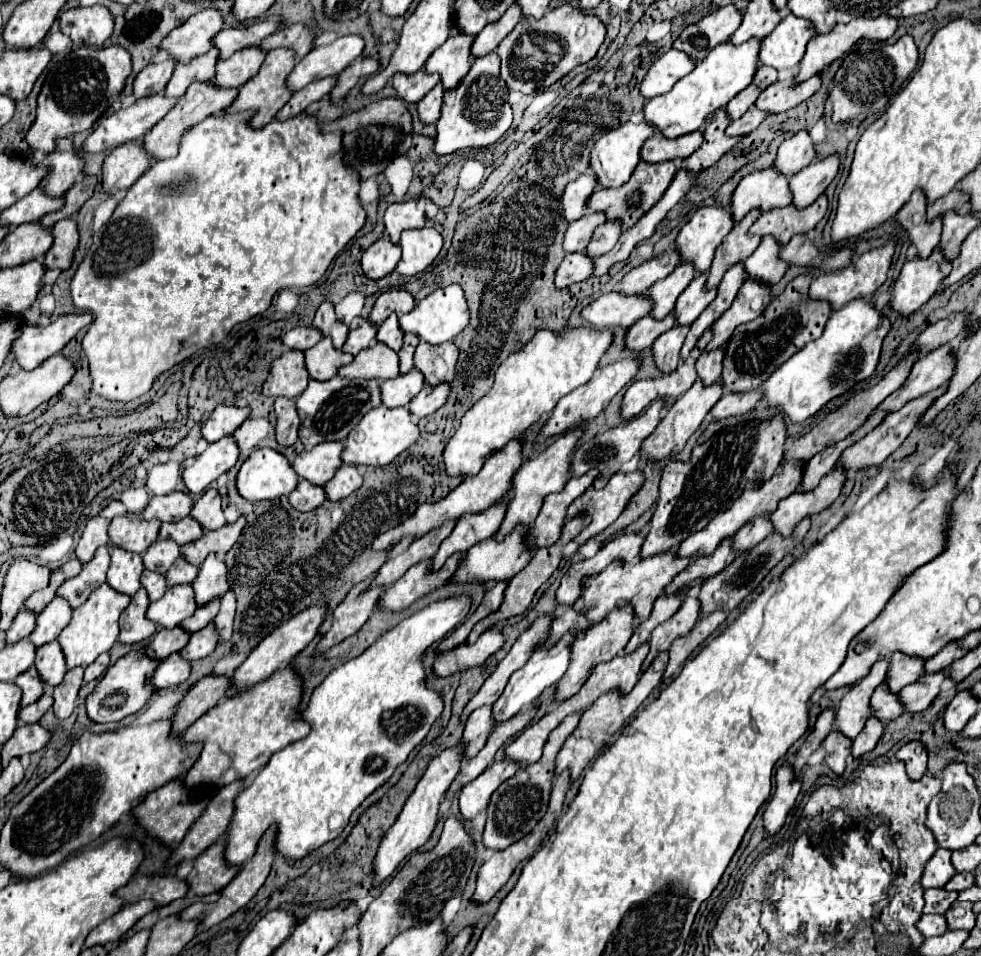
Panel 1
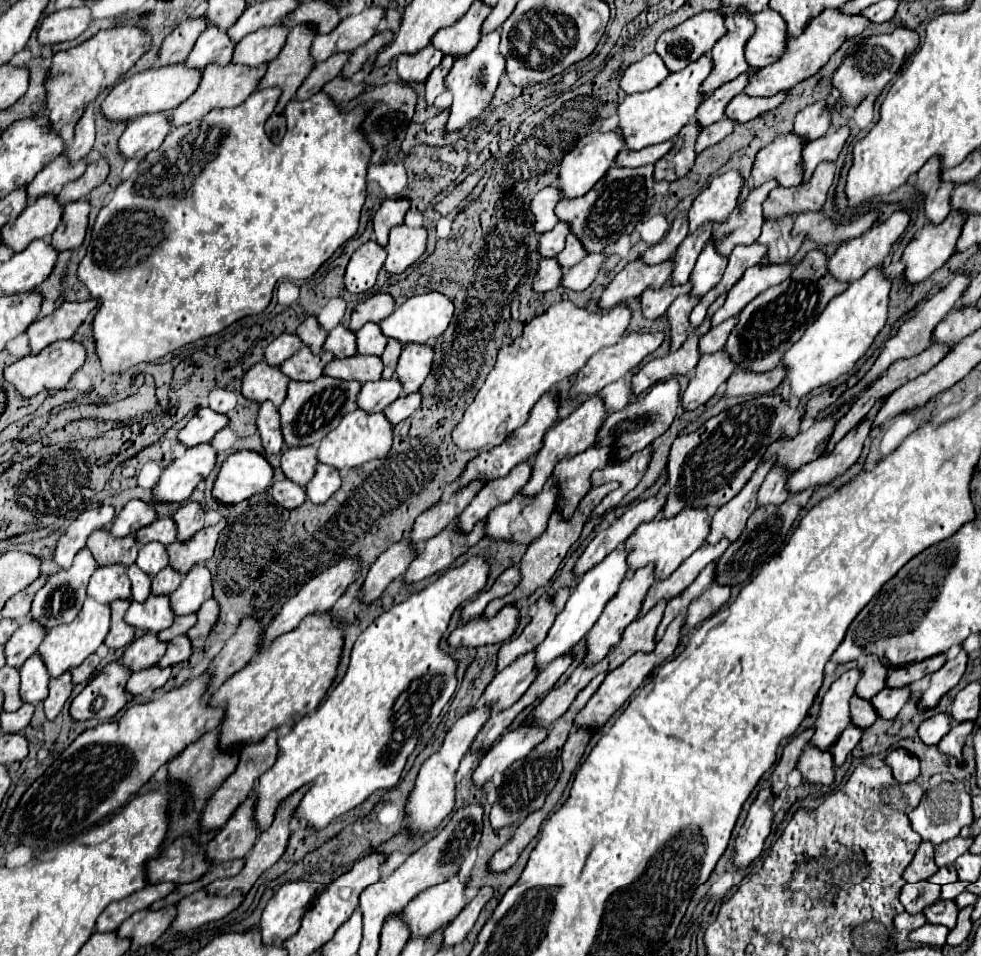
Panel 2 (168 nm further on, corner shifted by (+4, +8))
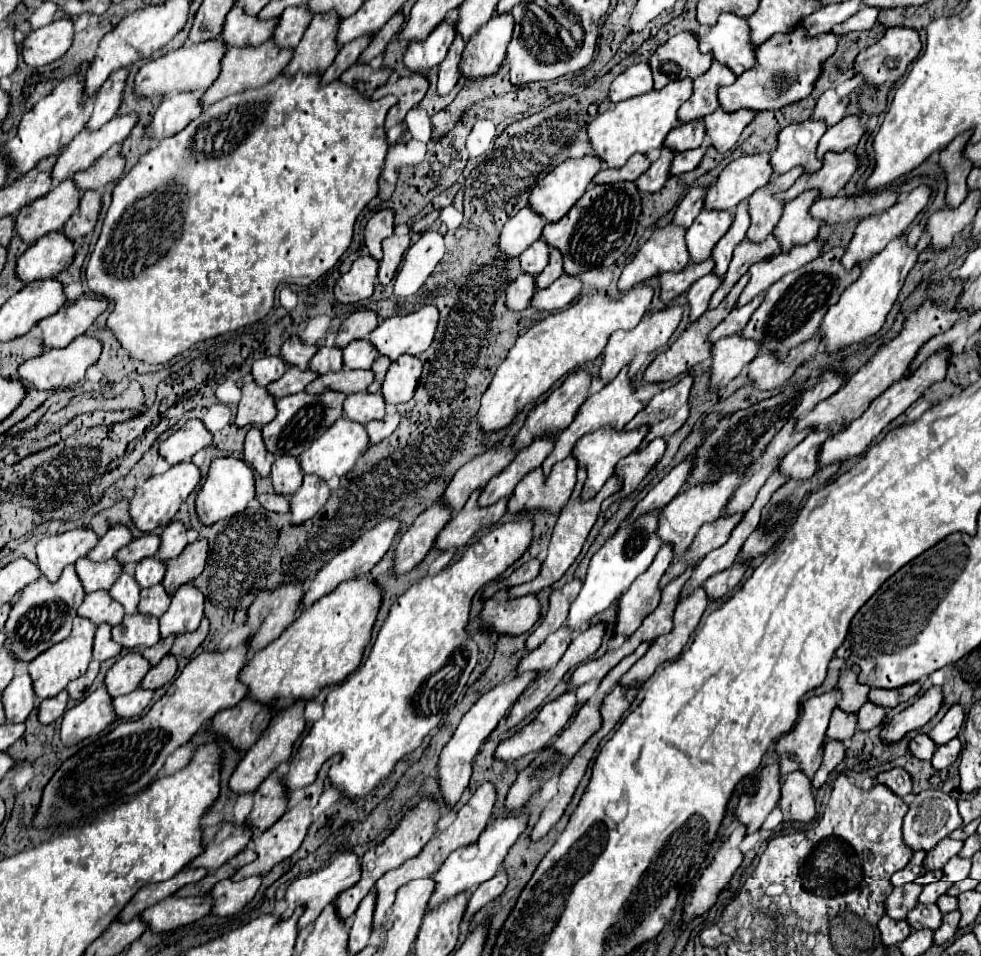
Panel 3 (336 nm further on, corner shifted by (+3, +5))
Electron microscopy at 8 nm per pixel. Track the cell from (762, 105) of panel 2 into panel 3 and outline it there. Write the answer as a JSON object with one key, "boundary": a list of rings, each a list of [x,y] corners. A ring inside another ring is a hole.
{"boundary":[[[717,108],[713,114],[705,116],[705,126],[707,126],[707,134],[711,138],[711,144],[719,150],[719,152],[727,152],[731,150],[743,128],[757,116],[755,110],[737,110],[737,112],[725,112],[723,108]]]}

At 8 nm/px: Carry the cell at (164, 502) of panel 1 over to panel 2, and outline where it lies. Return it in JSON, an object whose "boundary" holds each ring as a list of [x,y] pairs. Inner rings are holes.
{"boundary":[[[134,499],[114,517],[110,533],[112,533],[112,537],[126,537],[132,531],[138,531],[138,529],[150,525],[152,521],[156,521],[154,505]]]}

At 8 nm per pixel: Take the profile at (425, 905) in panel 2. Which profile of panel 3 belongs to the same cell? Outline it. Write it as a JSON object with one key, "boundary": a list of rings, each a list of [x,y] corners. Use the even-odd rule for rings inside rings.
{"boundary":[[[525,814],[507,816],[507,818],[495,818],[493,824],[485,828],[485,832],[481,834],[481,838],[475,844],[469,844],[469,846],[453,852],[449,856],[449,860],[445,860],[445,864],[439,868],[437,876],[433,876],[435,888],[433,888],[431,898],[427,902],[427,912],[431,912],[439,904],[443,904],[443,902],[447,902],[447,900],[451,900],[451,898],[455,898],[459,894],[471,894],[483,882],[493,878],[499,872],[505,854],[509,852],[513,842],[519,838],[519,834],[525,830],[525,826],[527,826],[527,816]]]}

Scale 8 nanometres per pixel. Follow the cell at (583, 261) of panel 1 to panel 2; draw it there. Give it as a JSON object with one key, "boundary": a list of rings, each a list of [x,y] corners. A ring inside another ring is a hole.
{"boundary":[[[542,259],[534,277],[534,291],[536,293],[546,293],[552,291],[560,285],[562,279],[562,269],[556,259]]]}

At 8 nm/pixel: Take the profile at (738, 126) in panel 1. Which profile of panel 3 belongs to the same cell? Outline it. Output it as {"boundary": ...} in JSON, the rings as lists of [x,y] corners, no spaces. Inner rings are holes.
{"boundary":[[[703,144],[703,146],[699,146],[699,148],[695,148],[695,150],[689,150],[689,152],[679,152],[679,154],[675,156],[675,160],[673,160],[671,174],[683,174],[683,172],[693,170],[693,168],[701,162],[701,158],[705,156],[707,148],[709,148],[709,144]]]}

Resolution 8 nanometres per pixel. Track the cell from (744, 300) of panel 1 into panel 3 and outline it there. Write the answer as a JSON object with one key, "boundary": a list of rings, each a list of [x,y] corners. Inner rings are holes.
{"boundary":[[[809,242],[805,246],[795,246],[789,254],[777,254],[769,260],[757,262],[749,268],[749,282],[743,290],[743,294],[739,296],[735,308],[745,306],[747,302],[751,302],[757,294],[765,292],[771,284],[775,284],[777,280],[781,280],[785,274],[795,272],[799,268],[803,268],[805,264],[809,264],[811,260],[815,260],[819,256],[819,242]]]}

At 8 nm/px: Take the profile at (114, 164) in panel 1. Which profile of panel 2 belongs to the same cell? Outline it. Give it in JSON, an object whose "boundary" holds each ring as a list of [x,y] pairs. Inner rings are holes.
{"boundary":[[[170,111],[152,113],[152,117],[136,117],[136,121],[130,121],[124,135],[120,137],[120,151],[126,159],[144,159],[150,151],[162,145],[170,129]]]}

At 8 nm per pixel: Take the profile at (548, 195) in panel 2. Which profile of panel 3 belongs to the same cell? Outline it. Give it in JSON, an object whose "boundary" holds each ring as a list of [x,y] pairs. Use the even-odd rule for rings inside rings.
{"boundary":[[[531,206],[521,208],[505,226],[499,236],[499,246],[507,258],[519,256],[523,250],[529,248],[535,240],[541,238],[545,218],[537,214]]]}

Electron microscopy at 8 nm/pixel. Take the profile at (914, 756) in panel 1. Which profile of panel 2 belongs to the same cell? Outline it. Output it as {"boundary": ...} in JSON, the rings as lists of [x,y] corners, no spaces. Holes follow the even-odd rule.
{"boundary":[[[896,749],[892,753],[888,753],[888,757],[884,759],[884,763],[892,769],[892,775],[896,777],[896,781],[900,783],[910,783],[916,781],[918,773],[920,773],[920,763],[916,761],[916,757],[912,757],[908,751],[904,749]]]}

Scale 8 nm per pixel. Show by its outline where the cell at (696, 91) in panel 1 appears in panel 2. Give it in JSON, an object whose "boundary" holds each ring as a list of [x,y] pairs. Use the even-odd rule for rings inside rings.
{"boundary":[[[702,55],[698,61],[690,63],[682,71],[668,75],[656,89],[626,95],[626,99],[618,105],[620,123],[616,127],[624,137],[626,149],[640,151],[648,145],[656,145],[656,143],[674,139],[680,133],[680,129],[694,117],[696,107],[704,99],[698,93],[698,89],[700,89],[702,81],[710,75],[710,71],[712,71],[712,61],[708,55]]]}

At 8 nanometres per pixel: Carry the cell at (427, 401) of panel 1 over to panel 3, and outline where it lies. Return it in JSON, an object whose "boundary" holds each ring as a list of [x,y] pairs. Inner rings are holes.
{"boundary":[[[395,412],[395,414],[385,416],[383,420],[371,420],[371,422],[367,422],[367,432],[369,432],[371,444],[377,444],[383,438],[387,438],[399,426],[399,420],[401,420],[401,414]]]}

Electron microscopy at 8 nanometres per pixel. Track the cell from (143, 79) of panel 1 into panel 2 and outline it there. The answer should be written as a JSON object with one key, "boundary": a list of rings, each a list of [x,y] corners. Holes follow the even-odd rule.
{"boundary":[[[198,15],[192,19],[182,21],[164,41],[160,55],[158,55],[158,63],[160,65],[174,65],[184,61],[184,57],[188,57],[188,53],[192,51],[192,45],[196,43],[196,39],[200,37],[200,33],[208,27],[206,17]]]}

